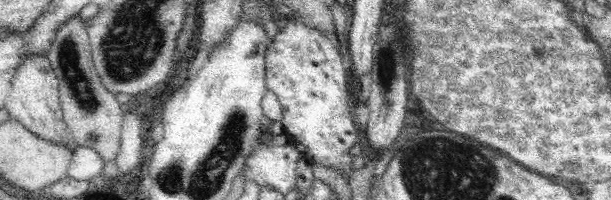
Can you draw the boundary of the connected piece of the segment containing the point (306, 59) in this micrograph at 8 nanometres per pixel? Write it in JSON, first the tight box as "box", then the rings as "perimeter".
{"box":[265,17,357,177],"perimeter":[[[294,17],[272,37],[265,60],[265,90],[276,95],[280,102],[280,123],[289,141],[306,146],[305,158],[310,164],[338,166],[344,170],[344,177],[348,177],[353,170],[348,149],[357,141],[357,127],[348,106],[354,100],[346,88],[348,71],[337,47],[316,26]]]}

